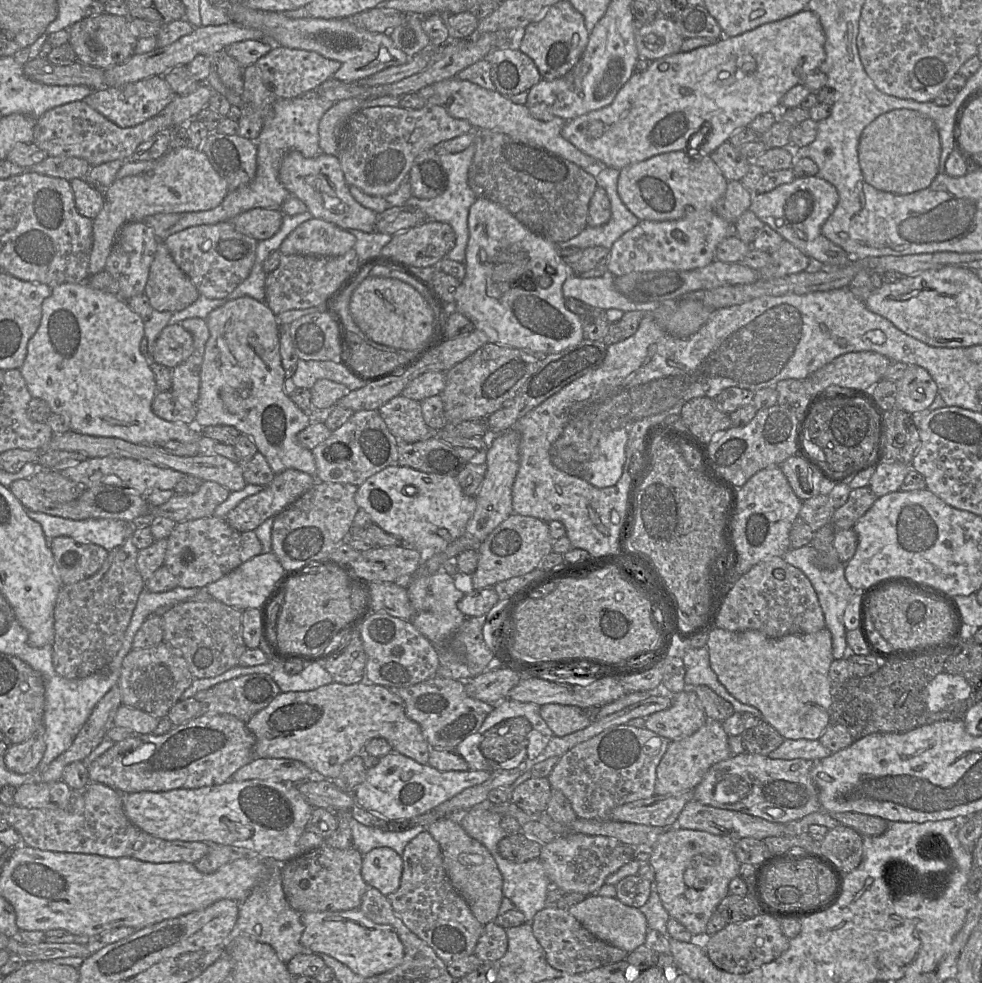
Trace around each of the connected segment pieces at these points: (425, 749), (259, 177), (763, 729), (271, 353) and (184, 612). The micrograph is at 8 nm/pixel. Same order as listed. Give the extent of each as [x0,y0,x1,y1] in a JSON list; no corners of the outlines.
[[246,681,431,780],[167,91,335,236],[742,720,784,756],[195,296,316,476],[164,599,247,679]]

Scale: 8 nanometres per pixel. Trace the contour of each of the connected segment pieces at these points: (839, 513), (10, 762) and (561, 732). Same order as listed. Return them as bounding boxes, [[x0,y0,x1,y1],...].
[[832,487,877,530],[2,725,45,774],[540,703,591,736]]

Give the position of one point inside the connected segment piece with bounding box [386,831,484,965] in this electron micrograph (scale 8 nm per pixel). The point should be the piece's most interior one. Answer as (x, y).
(426, 902)

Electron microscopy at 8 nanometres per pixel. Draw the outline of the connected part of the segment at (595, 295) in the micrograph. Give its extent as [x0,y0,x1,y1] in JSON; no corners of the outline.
[562,275,659,312]

